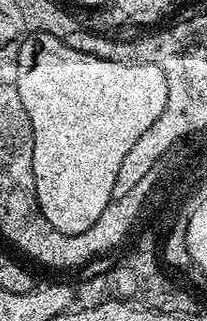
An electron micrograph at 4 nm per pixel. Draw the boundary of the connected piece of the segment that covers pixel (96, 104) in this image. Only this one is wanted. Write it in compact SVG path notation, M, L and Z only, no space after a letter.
M35 32L20 46L16 83L20 102L24 102L24 110L28 110L28 122L32 122L32 138L34 139L32 174L36 178L36 198L40 202L40 210L44 214L44 218L48 218L48 222L52 222L52 226L56 226L58 232L63 232L69 236L78 236L81 232L87 232L90 229L92 222L96 222L96 218L100 218L100 214L104 214L104 210L114 199L116 174L120 174L120 165L124 163L124 157L127 156L128 150L132 150L132 146L136 146L137 140L140 139L140 134L148 131L160 118L160 114L164 114L164 110L170 103L168 78L164 76L159 67L146 65L128 66L126 72L122 72L120 63L110 60L110 66L108 66L108 60L104 58L96 58L92 54L80 54L80 50L72 50L72 46L68 46L63 37L53 36L47 32Z

